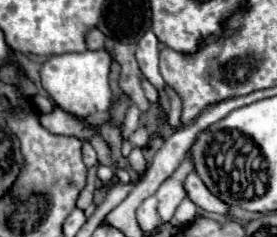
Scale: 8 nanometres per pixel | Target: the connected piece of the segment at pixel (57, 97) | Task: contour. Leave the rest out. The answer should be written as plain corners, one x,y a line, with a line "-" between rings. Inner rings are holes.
84,51
84,53
64,53
56,55
42,65
40,77
42,87
50,93
52,101
64,111
88,121
94,127
110,123
112,91
110,91
110,55
106,51

